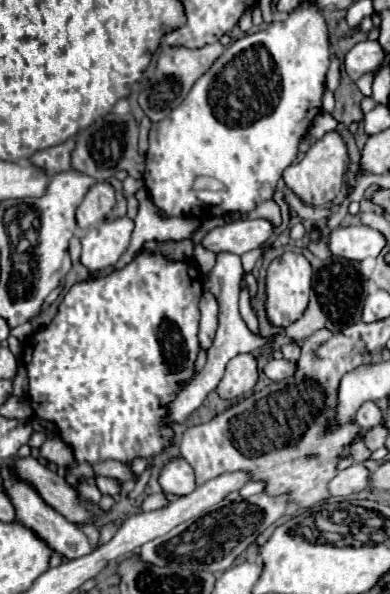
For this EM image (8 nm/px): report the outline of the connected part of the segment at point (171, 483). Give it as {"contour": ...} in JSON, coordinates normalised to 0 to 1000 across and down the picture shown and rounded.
{"contour":[[[467,768],[441,771],[431,781],[421,781],[405,811],[426,832],[451,832],[451,835],[477,835],[503,822],[497,791]]]}

